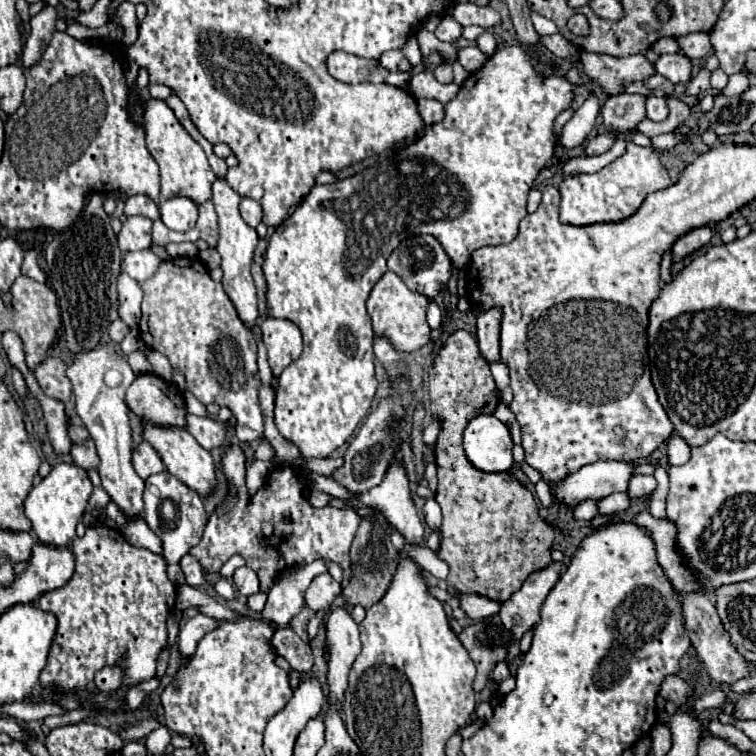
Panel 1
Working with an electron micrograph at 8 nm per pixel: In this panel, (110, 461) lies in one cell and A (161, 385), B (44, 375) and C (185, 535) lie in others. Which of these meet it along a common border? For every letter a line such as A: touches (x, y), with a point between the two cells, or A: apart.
A: touches (125, 392)
B: touches (70, 382)
C: touches (142, 498)

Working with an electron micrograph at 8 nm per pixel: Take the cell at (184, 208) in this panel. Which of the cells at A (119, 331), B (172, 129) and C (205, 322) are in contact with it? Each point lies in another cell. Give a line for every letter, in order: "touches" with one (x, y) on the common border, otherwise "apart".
A: apart
B: touches (182, 195)
C: apart

